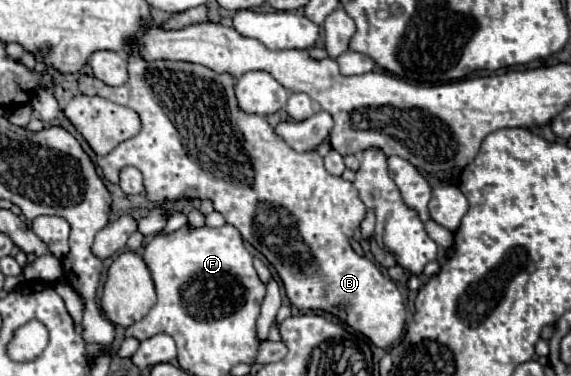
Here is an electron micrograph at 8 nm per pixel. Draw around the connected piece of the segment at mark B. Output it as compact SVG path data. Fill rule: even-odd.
M131 54L127 84L113 88L81 74L79 90L81 94L97 94L115 104L125 104L141 116L141 132L97 160L105 179L117 184L121 168L135 166L143 174L145 196L153 204L183 198L211 200L225 222L235 226L241 232L241 238L251 242L273 264L291 306L299 310L329 312L367 336L379 348L391 346L402 336L405 308L401 292L375 262L355 254L351 248L351 236L367 212L357 188L339 176L331 176L317 152L299 154L289 148L263 116L241 112L233 92L233 76L217 74L205 66L189 62L145 62ZM301 256L313 256L309 270L301 270Z

